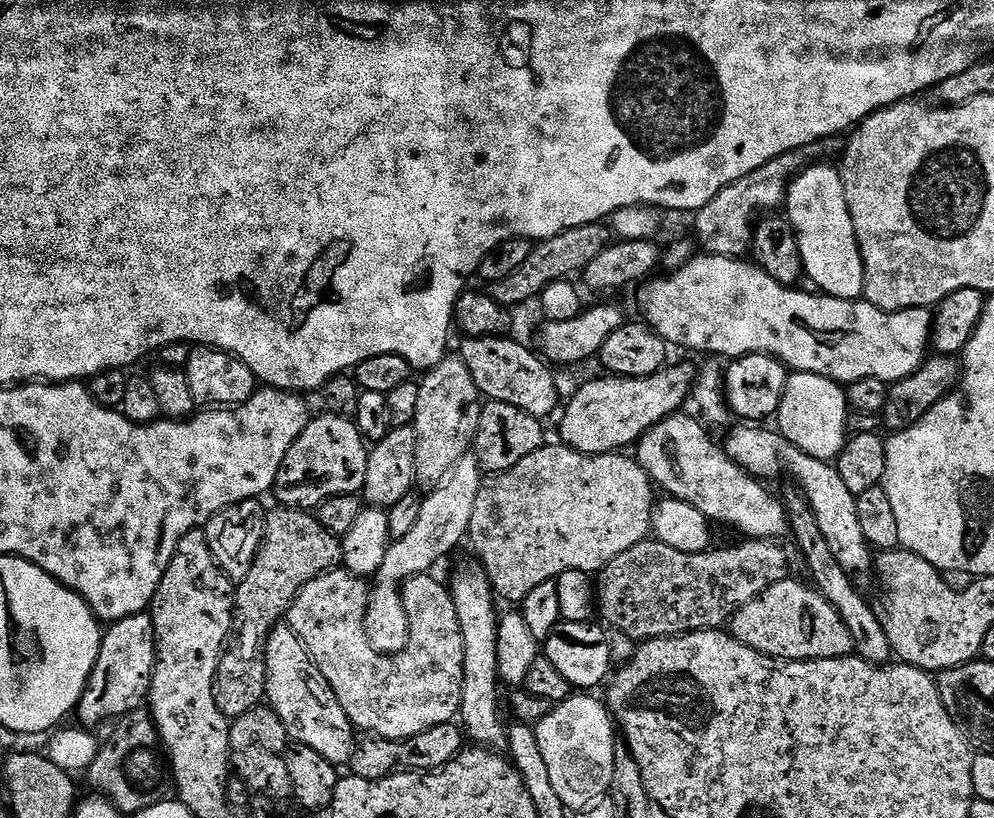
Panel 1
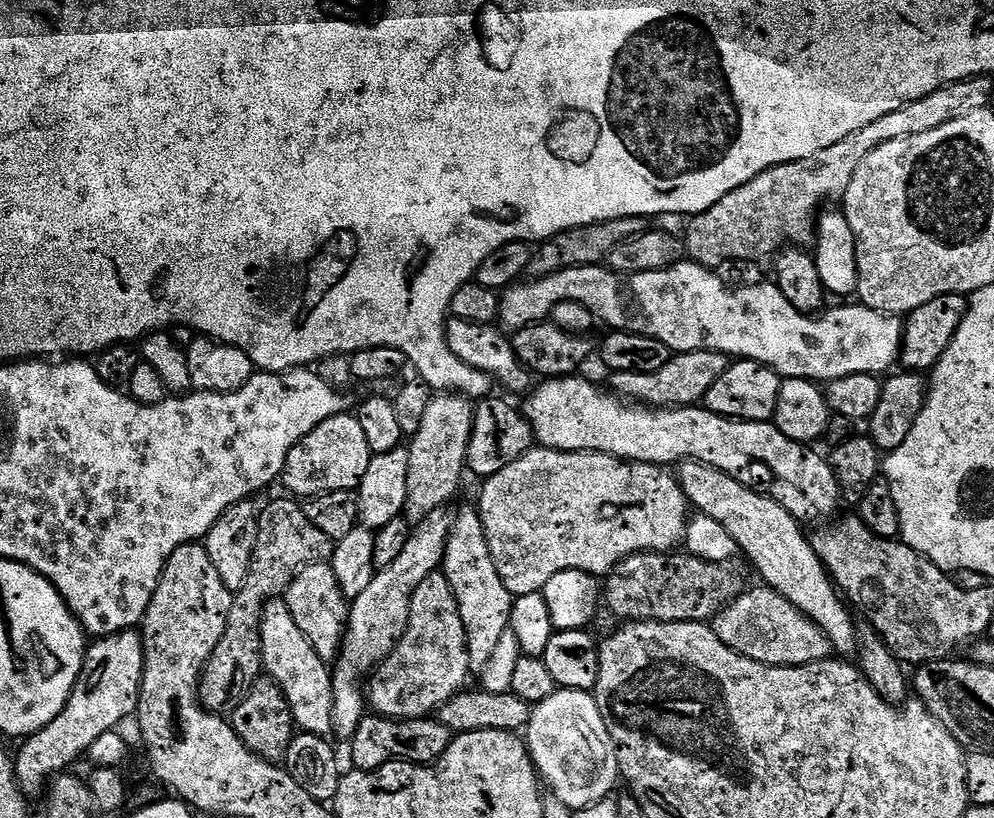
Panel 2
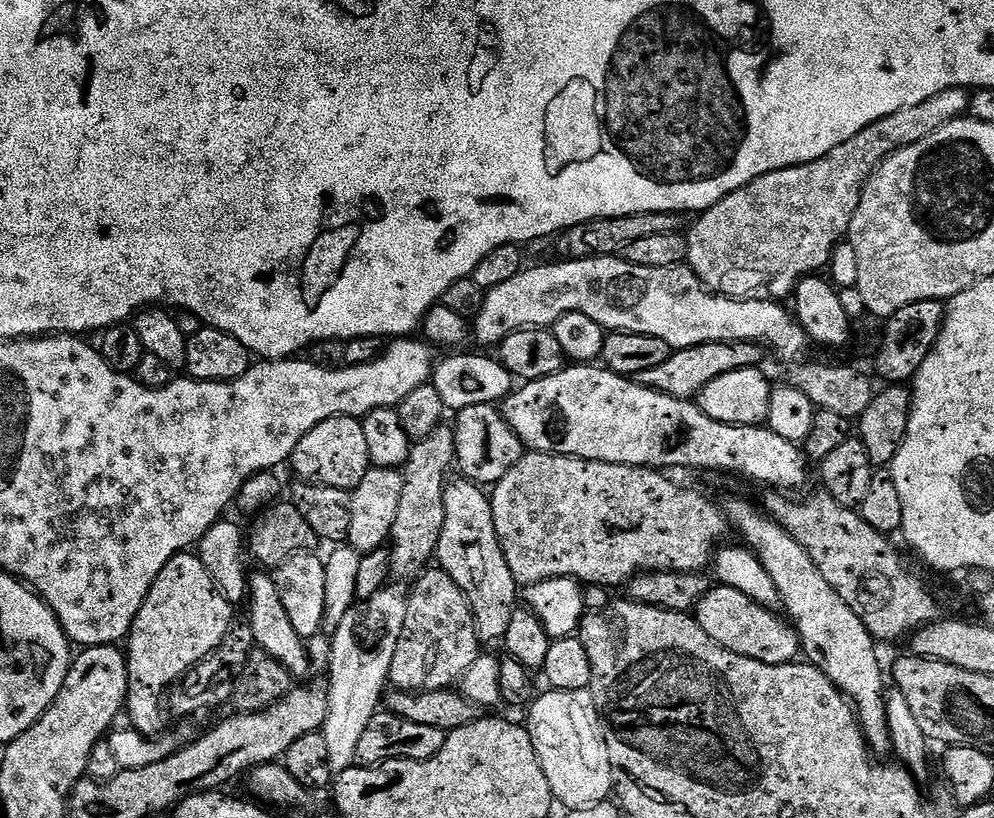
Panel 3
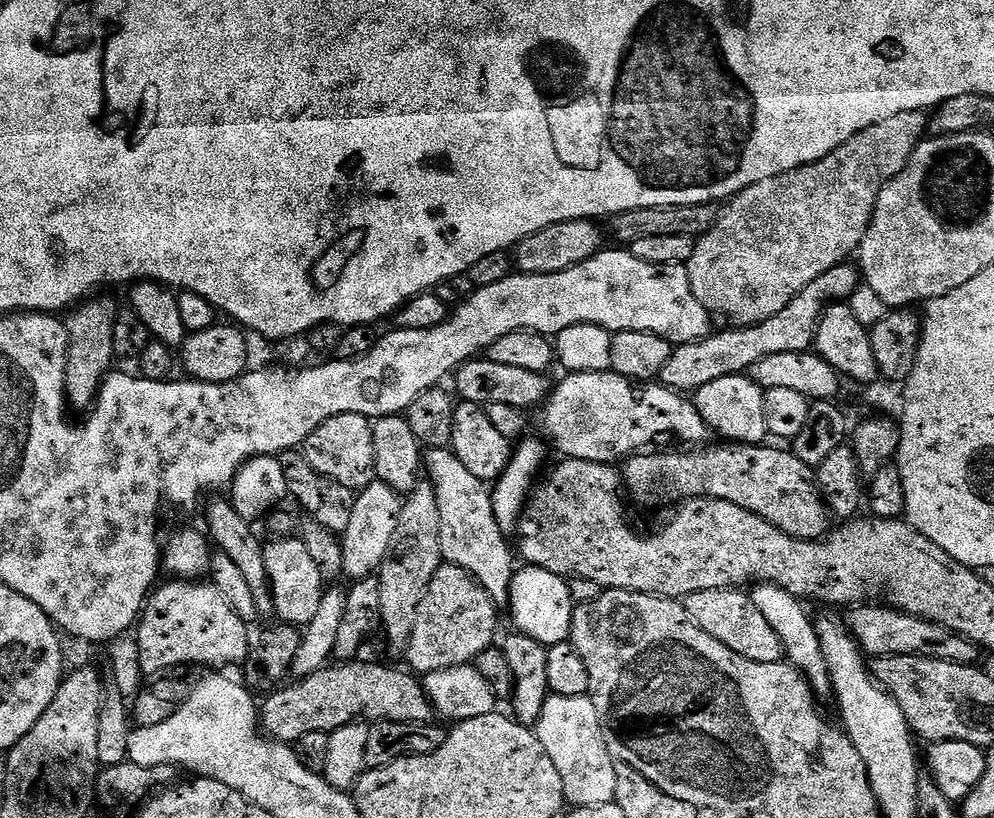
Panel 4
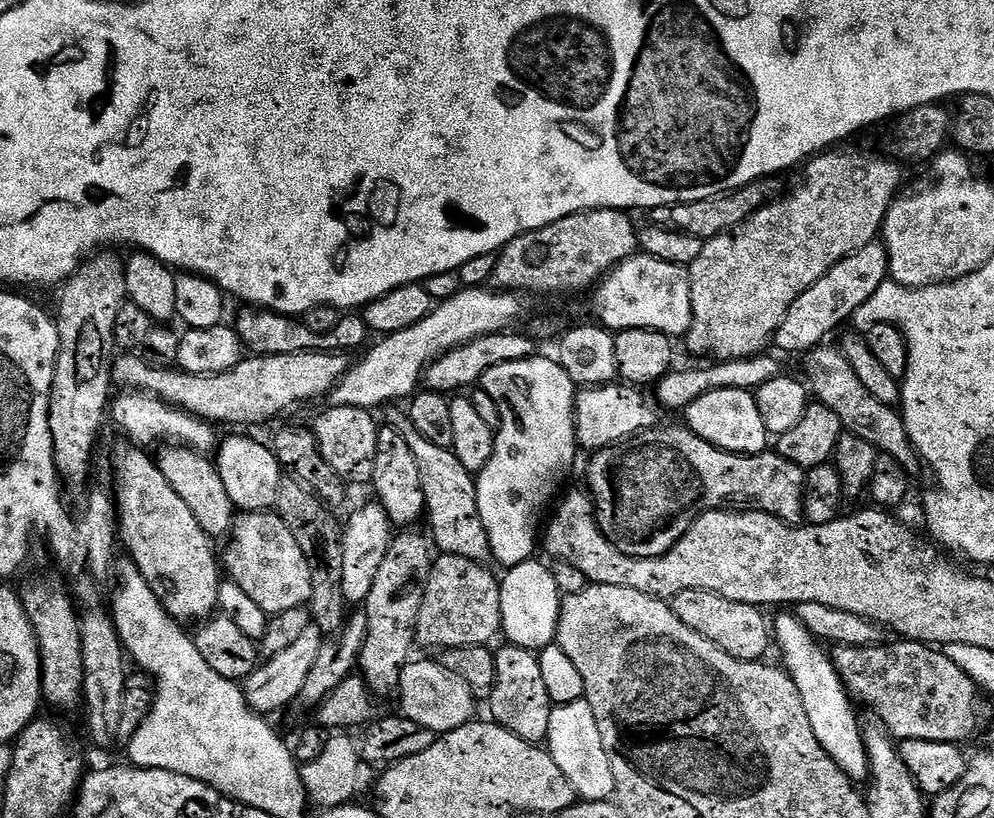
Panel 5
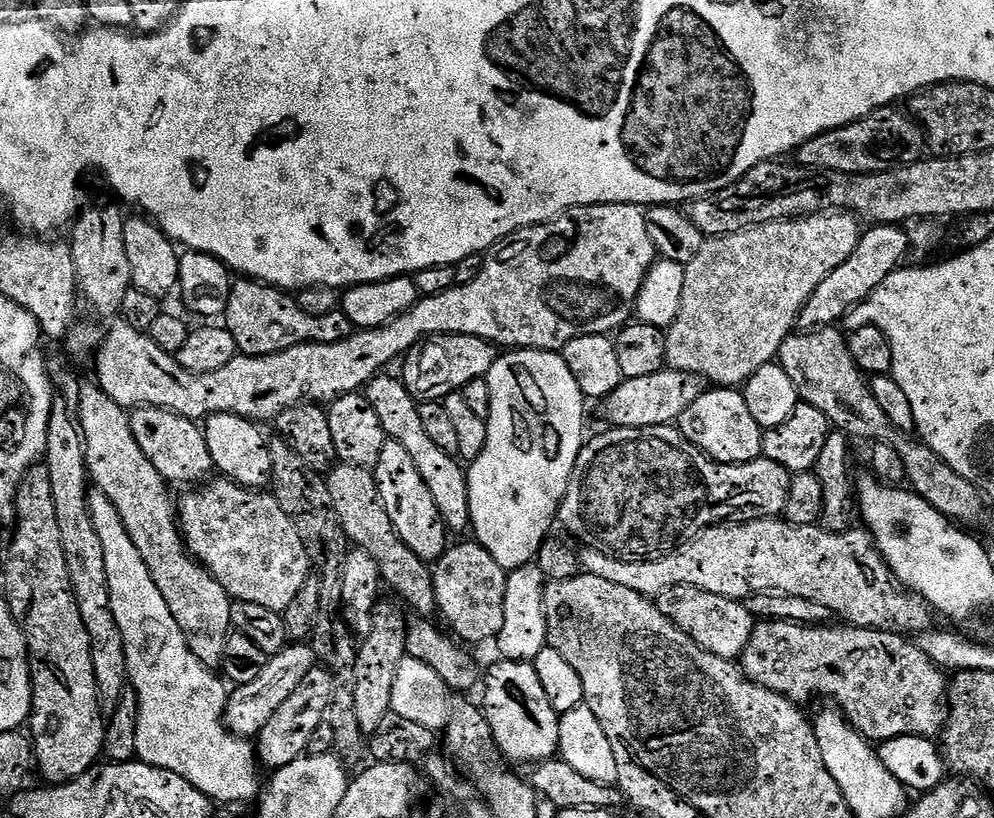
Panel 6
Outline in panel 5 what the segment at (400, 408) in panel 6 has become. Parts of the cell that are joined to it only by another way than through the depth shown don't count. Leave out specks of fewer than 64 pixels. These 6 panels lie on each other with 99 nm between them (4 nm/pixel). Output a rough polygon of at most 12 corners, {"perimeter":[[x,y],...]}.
{"perimeter":[[407,415],[426,524],[445,556],[487,561],[476,476]]}

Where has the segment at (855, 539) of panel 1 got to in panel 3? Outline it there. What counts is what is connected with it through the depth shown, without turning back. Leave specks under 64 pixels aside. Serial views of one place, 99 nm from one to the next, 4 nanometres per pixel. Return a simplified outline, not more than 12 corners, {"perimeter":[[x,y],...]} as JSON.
{"perimeter":[[595,363],[499,409],[529,452],[800,488],[801,445]]}

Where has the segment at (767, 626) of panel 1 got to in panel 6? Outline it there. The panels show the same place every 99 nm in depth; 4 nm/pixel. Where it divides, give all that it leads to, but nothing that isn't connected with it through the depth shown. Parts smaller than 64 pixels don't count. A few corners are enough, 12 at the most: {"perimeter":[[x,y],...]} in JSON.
{"perimeter":[[685,584],[655,597],[698,646],[733,662],[758,623],[747,603]]}

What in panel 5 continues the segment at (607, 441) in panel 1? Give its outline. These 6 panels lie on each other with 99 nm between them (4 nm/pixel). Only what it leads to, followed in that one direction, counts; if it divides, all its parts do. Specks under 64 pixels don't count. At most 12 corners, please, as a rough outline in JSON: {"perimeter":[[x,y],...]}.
{"perimeter":[[883,243],[842,258],[794,298],[775,347],[807,354],[882,286]]}

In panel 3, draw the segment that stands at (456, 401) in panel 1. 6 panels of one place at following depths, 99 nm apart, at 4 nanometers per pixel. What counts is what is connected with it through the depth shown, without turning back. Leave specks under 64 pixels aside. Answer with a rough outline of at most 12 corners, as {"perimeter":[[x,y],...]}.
{"perimeter":[[456,433],[415,441],[390,537],[392,571],[421,575],[446,522]]}

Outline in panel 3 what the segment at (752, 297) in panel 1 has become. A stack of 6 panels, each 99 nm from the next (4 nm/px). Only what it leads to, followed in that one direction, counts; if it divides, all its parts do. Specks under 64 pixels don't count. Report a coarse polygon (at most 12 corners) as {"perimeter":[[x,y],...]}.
{"perimeter":[[619,255],[525,267],[484,293],[474,340],[586,314],[673,350],[809,347],[775,300]]}

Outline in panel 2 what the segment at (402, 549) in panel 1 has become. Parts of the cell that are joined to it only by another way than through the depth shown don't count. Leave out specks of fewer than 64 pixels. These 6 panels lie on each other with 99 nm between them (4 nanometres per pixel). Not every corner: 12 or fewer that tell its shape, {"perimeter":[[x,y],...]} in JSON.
{"perimeter":[[452,516],[411,529],[351,601],[332,674],[334,726],[366,715],[360,672],[395,650],[420,583],[444,563]]}

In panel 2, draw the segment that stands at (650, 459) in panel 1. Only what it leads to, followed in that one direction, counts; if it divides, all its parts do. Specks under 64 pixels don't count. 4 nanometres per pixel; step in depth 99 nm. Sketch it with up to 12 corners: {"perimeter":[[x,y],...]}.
{"perimeter":[[683,461],[699,515],[844,658],[857,623],[800,521],[730,474]]}

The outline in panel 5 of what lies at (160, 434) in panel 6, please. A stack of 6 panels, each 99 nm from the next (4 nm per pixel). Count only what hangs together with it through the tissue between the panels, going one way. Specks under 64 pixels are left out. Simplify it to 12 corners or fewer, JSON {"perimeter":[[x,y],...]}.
{"perimeter":[[164,446],[158,463],[198,526],[227,537],[238,512],[215,463]]}

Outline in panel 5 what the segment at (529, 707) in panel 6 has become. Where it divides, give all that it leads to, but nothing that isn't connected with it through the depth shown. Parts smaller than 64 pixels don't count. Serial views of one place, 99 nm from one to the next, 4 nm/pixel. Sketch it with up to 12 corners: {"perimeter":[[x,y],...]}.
{"perimeter":[[496,652],[491,719],[547,741],[554,705],[537,653]]}

